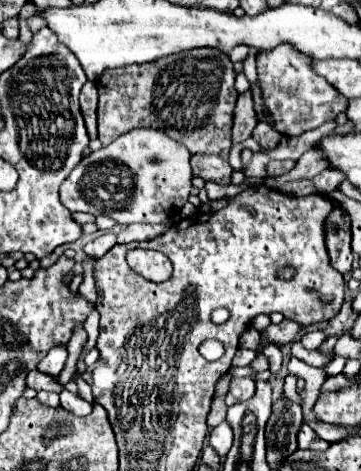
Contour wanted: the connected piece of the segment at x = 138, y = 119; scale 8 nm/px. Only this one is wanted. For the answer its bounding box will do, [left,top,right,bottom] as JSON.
[96,48,238,186]

